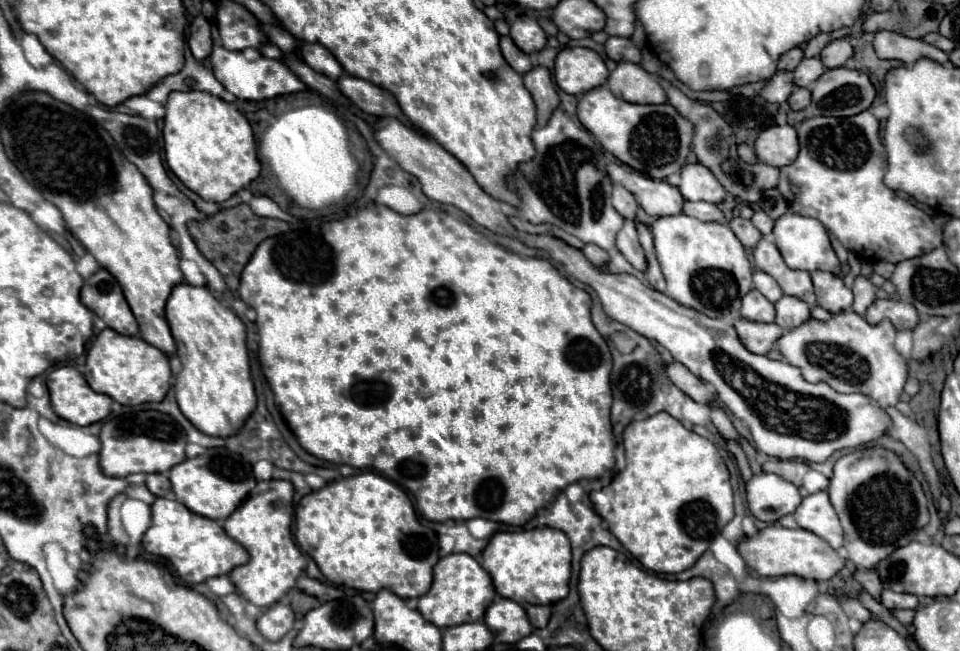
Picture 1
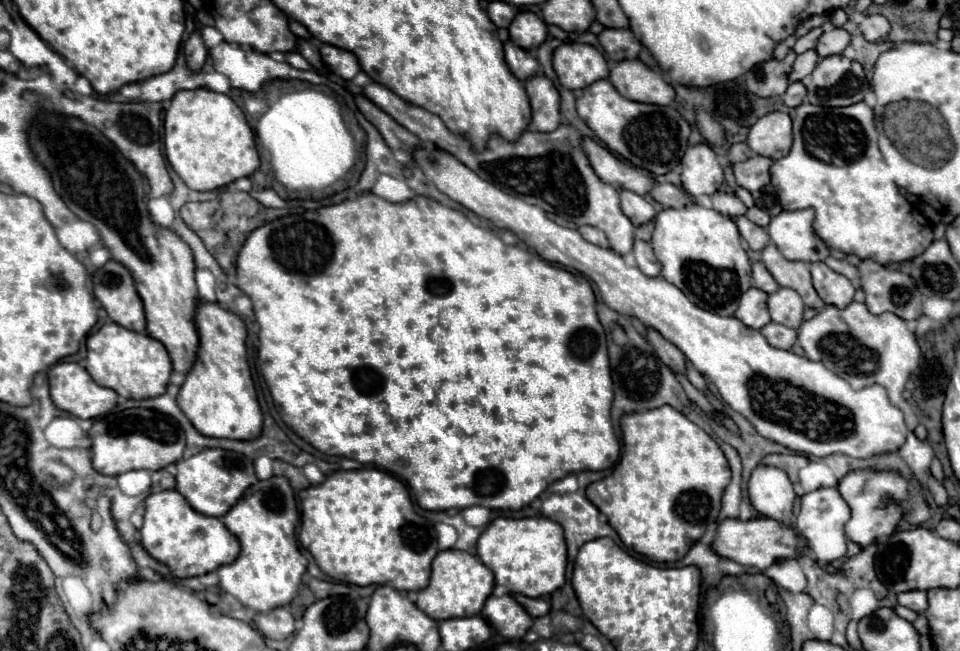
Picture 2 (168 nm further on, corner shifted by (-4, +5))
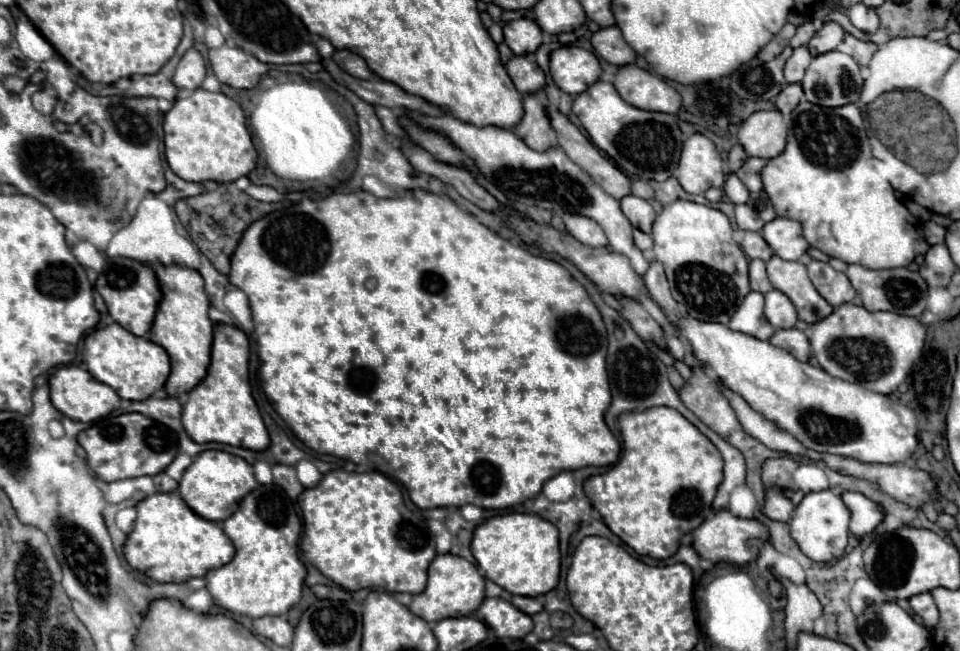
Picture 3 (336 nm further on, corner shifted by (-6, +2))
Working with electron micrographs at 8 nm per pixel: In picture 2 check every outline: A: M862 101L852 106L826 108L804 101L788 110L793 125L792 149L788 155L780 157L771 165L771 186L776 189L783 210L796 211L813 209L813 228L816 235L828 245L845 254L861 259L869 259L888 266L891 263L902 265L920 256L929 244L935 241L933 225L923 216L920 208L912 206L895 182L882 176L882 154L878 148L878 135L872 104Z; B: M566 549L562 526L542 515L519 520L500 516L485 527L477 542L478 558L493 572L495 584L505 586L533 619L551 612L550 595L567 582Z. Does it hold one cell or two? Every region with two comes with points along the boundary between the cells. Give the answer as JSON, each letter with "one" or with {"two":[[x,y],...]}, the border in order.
{"A":"one","B":{"two":[[513,595],[519,592],[530,597],[548,597]]}}

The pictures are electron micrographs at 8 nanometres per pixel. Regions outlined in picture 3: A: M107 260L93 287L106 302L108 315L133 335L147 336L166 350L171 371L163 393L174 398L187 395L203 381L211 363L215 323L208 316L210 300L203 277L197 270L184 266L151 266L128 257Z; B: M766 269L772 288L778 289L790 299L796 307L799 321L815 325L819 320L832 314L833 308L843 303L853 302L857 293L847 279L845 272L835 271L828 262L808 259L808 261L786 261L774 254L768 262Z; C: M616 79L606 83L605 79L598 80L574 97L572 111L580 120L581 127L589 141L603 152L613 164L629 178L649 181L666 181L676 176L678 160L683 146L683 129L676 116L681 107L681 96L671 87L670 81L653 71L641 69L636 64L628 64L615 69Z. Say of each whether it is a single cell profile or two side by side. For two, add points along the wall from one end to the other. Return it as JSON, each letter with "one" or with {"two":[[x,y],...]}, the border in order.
{"A":{"two":[[153,266],[152,268],[157,276],[162,296],[157,305],[148,336]]},"B":{"two":[[806,262],[805,267],[809,280],[815,290],[832,308]]},"C":{"two":[[612,80],[615,90],[629,104],[646,110],[673,113],[675,115]]}}

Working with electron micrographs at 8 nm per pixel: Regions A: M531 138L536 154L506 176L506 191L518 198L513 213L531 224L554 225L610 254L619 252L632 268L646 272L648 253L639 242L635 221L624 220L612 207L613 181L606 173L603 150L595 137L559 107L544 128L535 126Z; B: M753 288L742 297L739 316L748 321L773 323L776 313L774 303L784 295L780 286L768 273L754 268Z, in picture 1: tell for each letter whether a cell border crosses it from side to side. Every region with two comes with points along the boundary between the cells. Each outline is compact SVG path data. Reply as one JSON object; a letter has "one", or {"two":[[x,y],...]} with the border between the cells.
{"A":{"two":[[624,220],[621,229],[616,235],[616,250]]},"B":{"two":[[753,288],[759,290],[773,304]]}}

